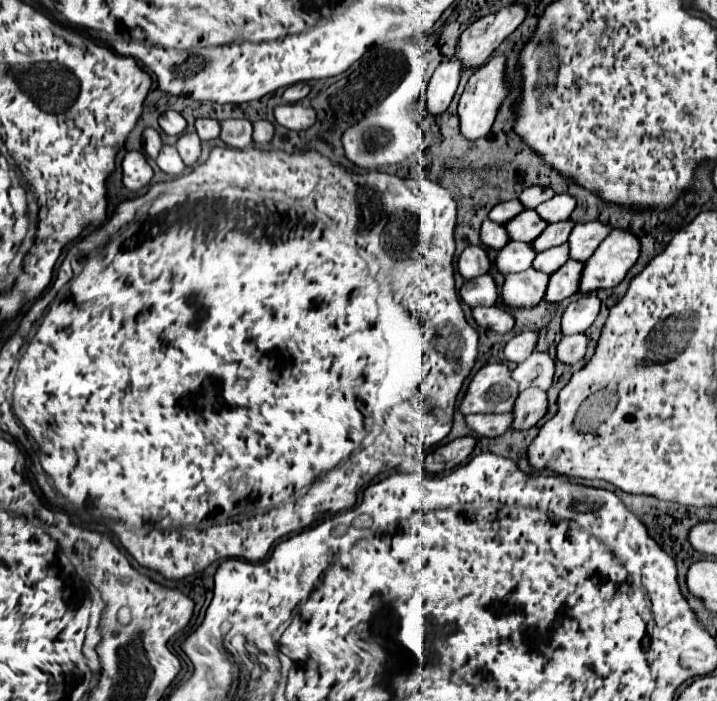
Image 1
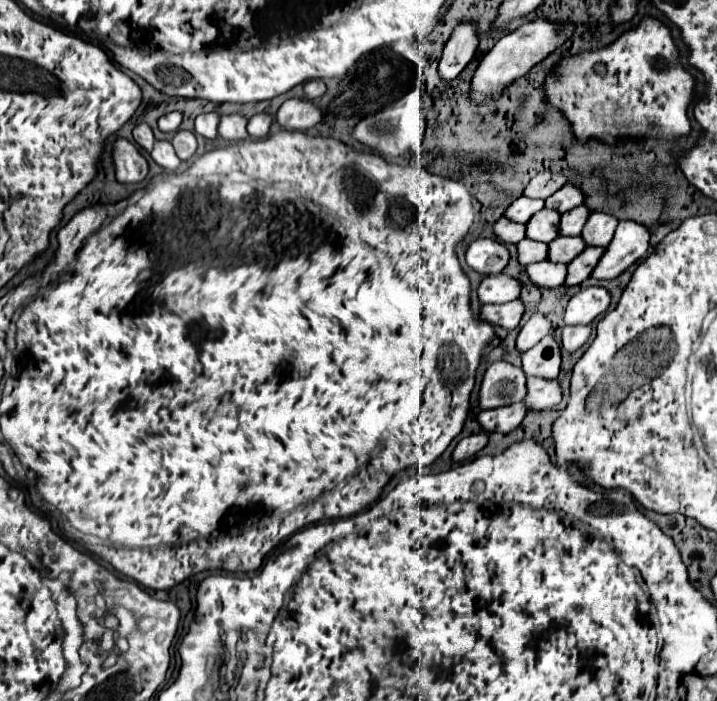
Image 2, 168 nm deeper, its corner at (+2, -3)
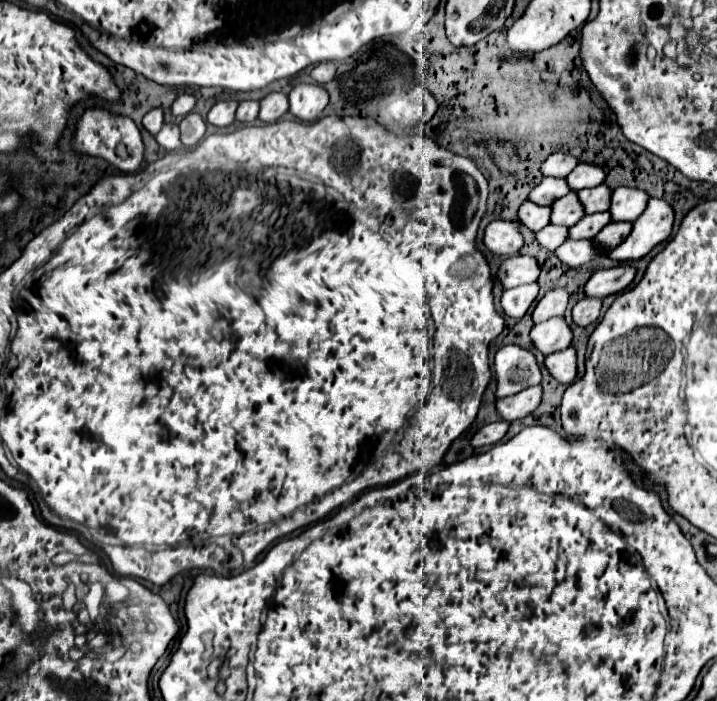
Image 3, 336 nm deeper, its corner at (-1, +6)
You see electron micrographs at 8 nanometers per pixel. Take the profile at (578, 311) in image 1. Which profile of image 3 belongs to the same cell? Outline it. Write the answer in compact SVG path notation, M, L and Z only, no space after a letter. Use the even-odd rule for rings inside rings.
M618 264L612 268L602 268L592 274L592 278L586 282L586 296L592 298L606 298L608 294L622 292L626 286L632 284L636 278L636 268L630 264Z

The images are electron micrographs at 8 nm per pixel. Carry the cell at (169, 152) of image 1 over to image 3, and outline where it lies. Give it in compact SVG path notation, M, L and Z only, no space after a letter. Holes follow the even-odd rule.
M164 124L162 130L156 134L156 142L160 146L164 146L168 152L174 152L174 150L180 150L182 148L182 142L180 142L180 130L178 130L178 124Z

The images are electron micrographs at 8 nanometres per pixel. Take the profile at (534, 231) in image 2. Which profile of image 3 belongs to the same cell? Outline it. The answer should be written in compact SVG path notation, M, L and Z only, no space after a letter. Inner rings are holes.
M570 192L568 196L562 196L552 204L552 224L574 226L582 216L584 216L584 206L576 192Z

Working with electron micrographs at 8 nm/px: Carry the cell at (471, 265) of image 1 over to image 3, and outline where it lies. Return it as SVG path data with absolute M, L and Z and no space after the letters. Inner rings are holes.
M494 220L486 226L484 246L502 256L514 256L520 252L524 238L520 234L520 224L510 220Z

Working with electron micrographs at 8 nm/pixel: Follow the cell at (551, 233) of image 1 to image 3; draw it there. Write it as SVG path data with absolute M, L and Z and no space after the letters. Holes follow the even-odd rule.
M600 184L594 188L584 188L582 192L578 192L578 196L586 208L586 214L594 214L594 212L604 212L610 208L612 190L606 184Z

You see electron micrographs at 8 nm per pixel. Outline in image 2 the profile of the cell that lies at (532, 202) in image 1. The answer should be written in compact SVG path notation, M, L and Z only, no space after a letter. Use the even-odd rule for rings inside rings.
M539 173L537 177L533 177L529 181L523 195L531 197L531 199L547 199L555 191L559 191L565 183L567 183L567 179L559 173Z

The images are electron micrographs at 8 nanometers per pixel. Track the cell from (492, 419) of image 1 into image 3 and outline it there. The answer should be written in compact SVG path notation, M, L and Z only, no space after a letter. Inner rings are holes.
M532 386L532 388L526 388L524 392L518 392L516 396L498 400L496 408L504 420L512 422L532 414L540 406L540 400L542 400L542 386Z

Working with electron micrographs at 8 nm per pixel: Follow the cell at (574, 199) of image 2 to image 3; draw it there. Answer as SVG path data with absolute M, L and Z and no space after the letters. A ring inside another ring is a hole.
M578 164L568 176L568 184L572 190L582 190L582 188L592 188L602 184L606 178L606 172L598 164Z

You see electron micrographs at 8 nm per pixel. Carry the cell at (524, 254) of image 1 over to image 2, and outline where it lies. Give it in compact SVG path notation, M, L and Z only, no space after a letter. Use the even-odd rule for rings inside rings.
M525 239L517 245L517 261L519 265L535 263L535 261L545 261L547 259L547 245L539 241Z

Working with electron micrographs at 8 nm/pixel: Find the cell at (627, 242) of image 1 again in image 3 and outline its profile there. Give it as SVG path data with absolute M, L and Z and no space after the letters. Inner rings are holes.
M650 198L646 212L634 222L634 228L620 246L610 252L614 262L632 262L646 256L654 246L664 242L674 226L674 210L666 200Z

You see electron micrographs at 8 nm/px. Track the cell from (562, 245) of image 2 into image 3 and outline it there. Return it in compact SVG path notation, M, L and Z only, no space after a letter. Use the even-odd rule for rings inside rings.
M596 212L584 216L578 224L570 228L570 240L582 240L582 238L594 238L608 222L610 222L610 212Z

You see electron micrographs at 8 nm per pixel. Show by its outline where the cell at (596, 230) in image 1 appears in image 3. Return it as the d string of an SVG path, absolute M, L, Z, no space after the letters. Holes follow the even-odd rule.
M626 186L616 188L612 194L612 206L610 206L612 220L634 222L646 210L648 200L650 196L640 188L626 188Z

